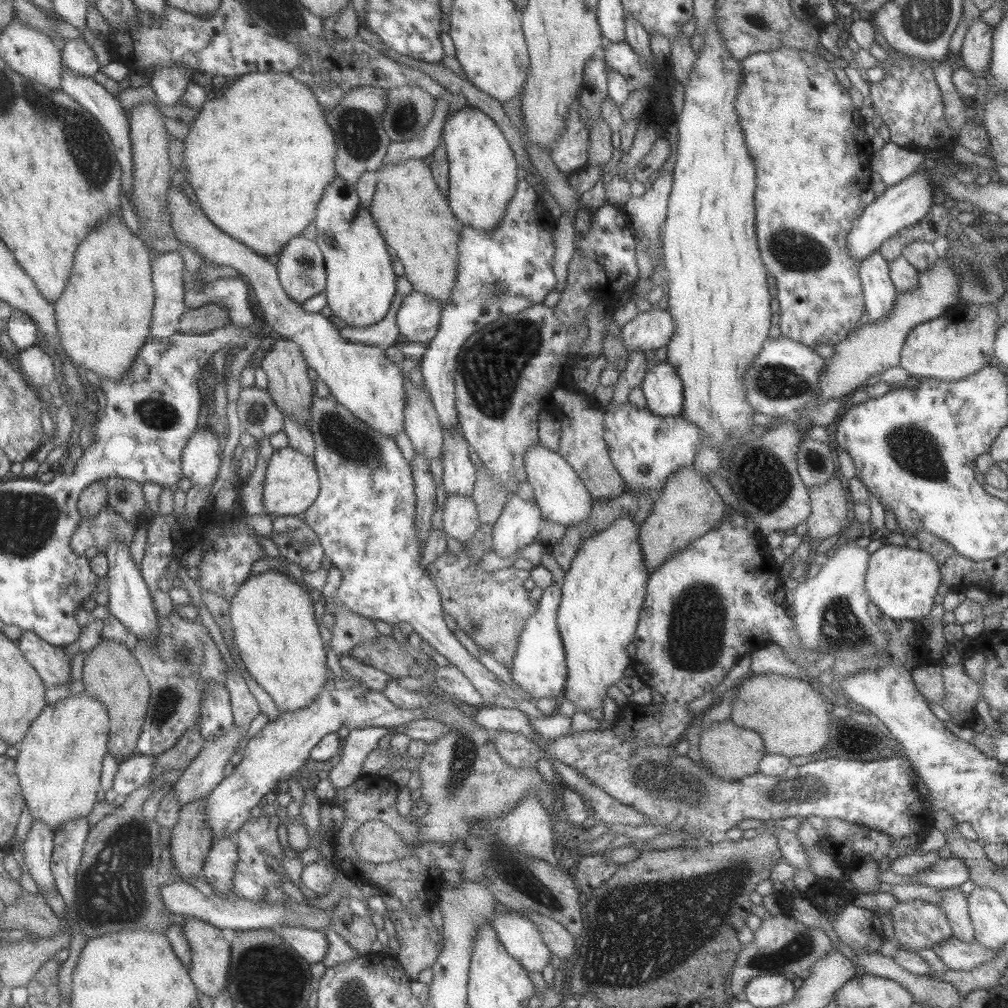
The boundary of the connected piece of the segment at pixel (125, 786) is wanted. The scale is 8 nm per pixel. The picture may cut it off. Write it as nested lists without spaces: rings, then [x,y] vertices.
[[[136,753],[118,761],[112,789],[119,795],[120,800],[148,779],[154,758],[155,756]]]

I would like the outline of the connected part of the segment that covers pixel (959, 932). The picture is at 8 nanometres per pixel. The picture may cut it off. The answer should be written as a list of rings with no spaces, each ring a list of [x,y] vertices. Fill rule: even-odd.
[[[959,888],[939,889],[939,894],[941,894],[939,908],[943,910],[943,914],[949,922],[952,937],[963,943],[971,943],[974,940],[974,933],[969,913],[967,913],[966,896]]]

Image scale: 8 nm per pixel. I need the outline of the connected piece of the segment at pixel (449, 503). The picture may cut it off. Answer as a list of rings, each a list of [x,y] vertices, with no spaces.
[[[448,494],[442,507],[442,532],[461,543],[469,541],[480,526],[476,504],[470,496]]]

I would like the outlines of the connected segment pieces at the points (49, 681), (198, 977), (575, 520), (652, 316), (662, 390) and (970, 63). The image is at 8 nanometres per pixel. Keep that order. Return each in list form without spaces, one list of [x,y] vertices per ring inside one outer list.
[[[23,631],[15,643],[46,687],[63,686],[73,681],[63,647],[50,645],[31,631]]]
[[[179,918],[181,932],[185,936],[185,942],[190,949],[190,963],[188,975],[198,994],[204,994],[213,1000],[225,990],[227,968],[230,965],[230,944],[223,939],[221,929],[215,928],[208,922],[193,918]]]
[[[536,443],[525,453],[523,466],[525,466],[526,482],[533,490],[534,502],[539,507],[541,519],[563,527],[571,527],[587,519],[594,499],[575,470],[570,468],[557,452],[552,452]]]
[[[656,306],[638,312],[633,319],[620,326],[618,335],[627,352],[657,350],[665,346],[673,334],[672,322],[666,310]]]
[[[666,360],[647,370],[640,386],[646,408],[653,415],[677,416],[682,412],[683,385]]]
[[[980,18],[971,20],[958,55],[967,70],[975,75],[983,75],[987,70],[991,54],[992,25],[985,24]]]

